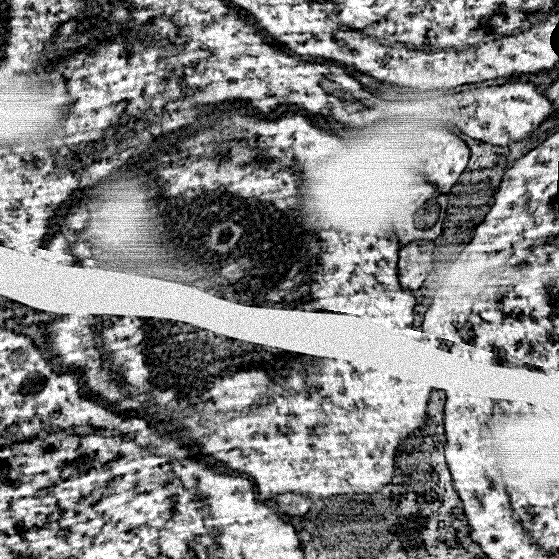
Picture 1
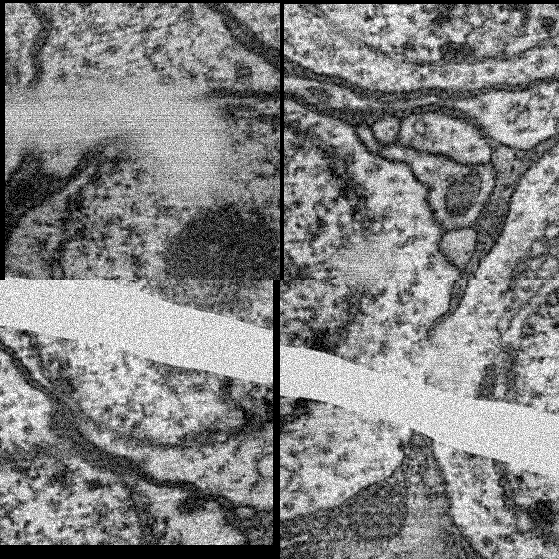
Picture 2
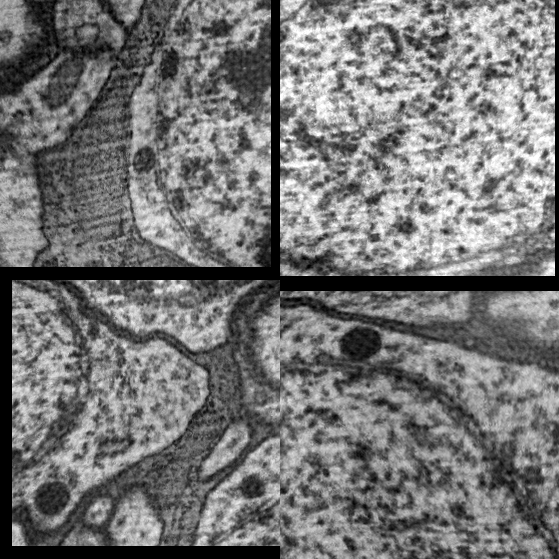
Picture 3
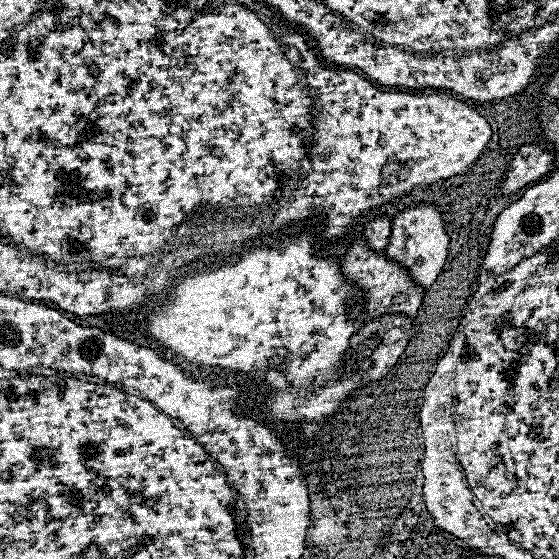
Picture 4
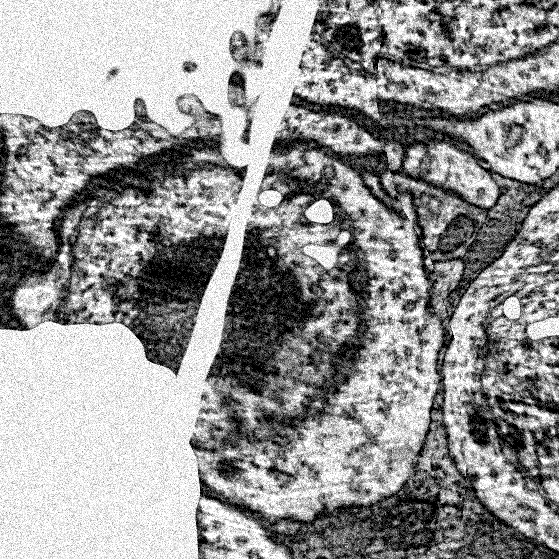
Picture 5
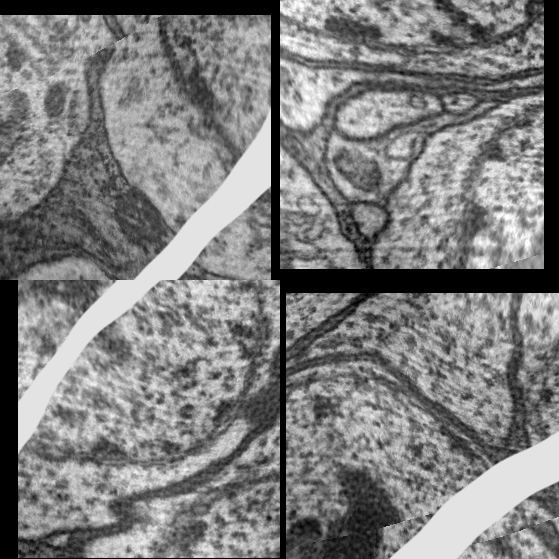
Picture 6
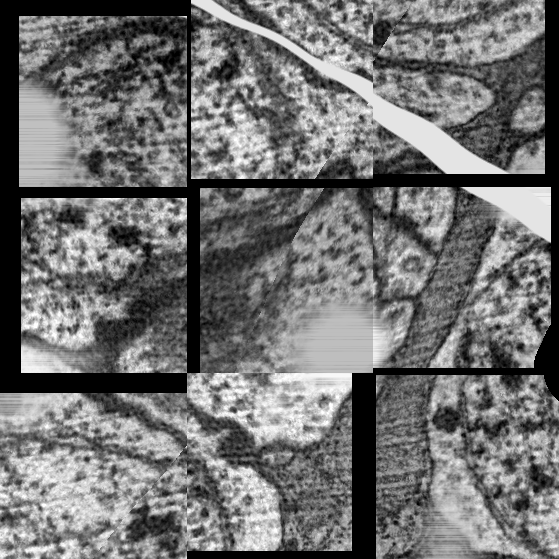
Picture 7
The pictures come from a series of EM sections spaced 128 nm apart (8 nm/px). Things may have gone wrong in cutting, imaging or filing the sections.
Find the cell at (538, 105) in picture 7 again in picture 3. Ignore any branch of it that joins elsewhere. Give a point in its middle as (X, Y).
(235, 441)

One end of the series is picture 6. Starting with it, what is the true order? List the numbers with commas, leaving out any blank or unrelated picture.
6, 2, 5, 1, 7, 4, 3

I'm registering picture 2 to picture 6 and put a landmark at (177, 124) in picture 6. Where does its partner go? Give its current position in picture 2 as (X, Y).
(337, 427)

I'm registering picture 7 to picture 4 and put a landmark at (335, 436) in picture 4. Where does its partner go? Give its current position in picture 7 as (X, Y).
(312, 437)

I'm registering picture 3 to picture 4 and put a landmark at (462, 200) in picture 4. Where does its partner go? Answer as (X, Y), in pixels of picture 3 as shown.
(183, 462)

